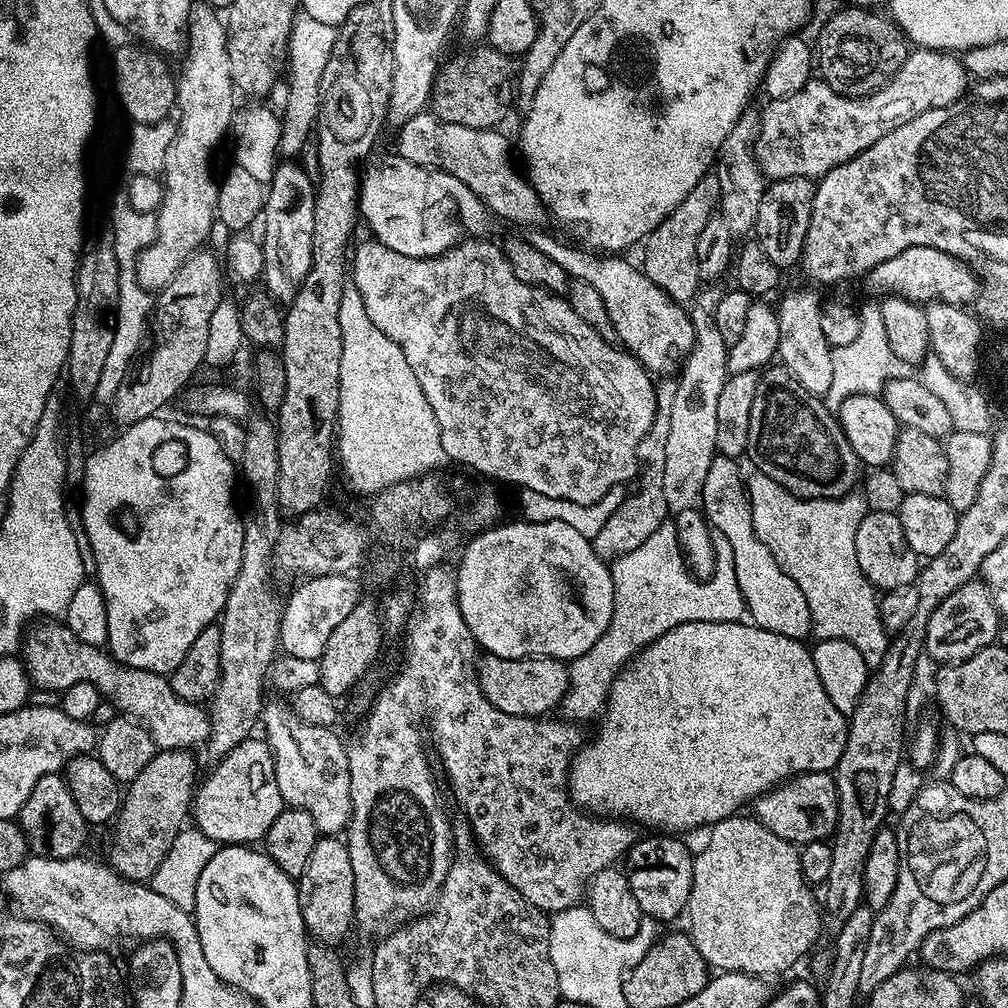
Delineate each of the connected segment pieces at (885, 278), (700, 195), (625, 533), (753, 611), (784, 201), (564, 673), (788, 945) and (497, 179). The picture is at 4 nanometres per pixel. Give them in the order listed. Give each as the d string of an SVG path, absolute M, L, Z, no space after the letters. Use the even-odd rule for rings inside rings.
M930 246L907 248L897 256L875 264L872 271L867 273L867 280L872 292L884 292L885 297L901 296L903 300L915 300L921 306L929 302L964 306L978 292L977 273L965 261Z
M714 174L703 176L698 186L694 186L694 190L690 190L690 194L686 194L686 198L682 198L682 202L674 211L646 237L646 243L643 245L643 270L674 301L691 302L702 288L698 238L706 222L717 211L719 203L718 178Z
M672 378L661 379L656 384L656 417L642 442L638 446L638 458L641 469L638 473L636 493L633 496L625 495L621 499L614 514L606 518L605 525L592 538L592 549L599 554L600 559L611 562L622 554L630 554L630 550L638 550L654 530L658 530L669 519L666 494L662 488L664 471L666 470L666 438L670 438L670 406L674 406L677 381ZM671 379L671 380L668 380Z
M719 454L711 462L702 492L703 513L708 524L716 532L724 534L732 545L736 580L754 625L792 640L803 641L811 635L809 603L801 587L781 570L769 547L757 538L753 530L753 508L750 506L747 483L737 464L733 457Z
M807 176L774 180L764 189L762 206L758 206L754 236L762 250L766 250L766 258L770 258L770 262L774 262L774 266L781 270L788 270L795 260L797 263L801 259L815 193L816 184Z
M485 655L479 665L478 675L480 689L486 694L488 701L494 706L498 706L498 710L515 716L543 717L546 713L549 713L546 711L550 708L555 709L559 705L568 689L568 669L565 661L562 660L549 660L534 656L527 656L525 660L507 660L506 658Z
M744 815L728 816L724 820L719 820L717 824L711 825L704 849L695 853L692 861L692 889L688 899L686 917L688 916L689 922L692 923L692 928L690 927L692 944L698 950L698 954L702 954L702 958L708 963L709 969L719 970L720 972L747 972L755 976L772 978L775 972L784 972L791 964L798 963L815 946L816 938L820 934L820 924L822 925L822 908L817 897L816 900L812 897L811 890L813 889L804 878L801 849L790 840L778 838L778 834L771 832L760 820L753 818L751 815L748 815L749 817Z
M428 110L403 121L399 128L395 148L399 156L424 168L439 168L458 178L458 182L474 190L489 213L492 211L494 215L501 216L504 220L513 220L516 224L536 224L543 218L544 212L546 216L541 193L525 177L524 181L516 173L512 156L508 153L508 140L502 133L496 132L500 130L451 124L439 120Z

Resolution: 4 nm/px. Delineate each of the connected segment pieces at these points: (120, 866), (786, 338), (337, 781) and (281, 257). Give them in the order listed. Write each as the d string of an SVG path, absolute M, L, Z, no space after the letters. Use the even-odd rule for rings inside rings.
M160 750L146 762L142 774L127 785L120 811L114 821L116 833L112 849L106 857L112 871L129 882L151 881L158 866L170 851L170 846L185 827L192 811L194 793L198 787L196 760L188 750Z
M800 292L797 296L786 299L778 306L780 318L780 347L778 360L783 367L791 372L797 385L809 397L824 398L834 378L836 360L823 333L822 303L812 292ZM805 388L805 390L804 390Z
M269 699L262 713L263 735L272 747L276 763L276 781L285 805L301 808L314 818L320 834L340 834L352 819L350 798L350 770L346 758L346 744L335 736L332 728L314 726L299 720L287 703Z
M277 163L271 183L267 185L262 211L265 222L262 235L264 251L263 291L277 305L287 306L295 298L300 284L306 278L312 261L312 235L314 234L314 206L316 193L313 177L295 163Z

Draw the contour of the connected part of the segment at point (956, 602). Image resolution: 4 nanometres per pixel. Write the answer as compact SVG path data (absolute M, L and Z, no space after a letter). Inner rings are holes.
M979 579L971 580L962 585L950 598L946 598L936 608L928 623L926 637L927 655L941 660L941 665L961 664L966 658L978 654L984 648L991 648L997 643L1000 635L1002 617L988 593L987 584Z

